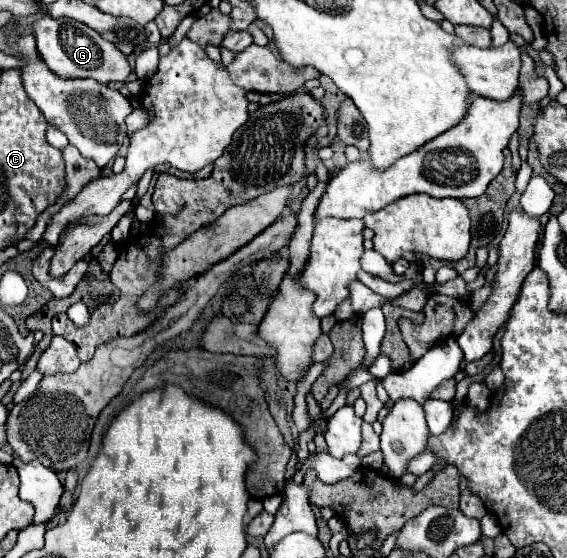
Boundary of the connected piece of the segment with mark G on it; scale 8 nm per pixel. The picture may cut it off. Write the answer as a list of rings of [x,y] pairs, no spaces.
[[[40,16],[34,26],[36,46],[46,62],[46,66],[60,78],[92,78],[100,84],[110,82],[126,82],[132,68],[126,56],[108,40],[102,40],[98,32],[86,28],[86,24],[78,24],[76,20],[50,20],[48,16]]]

